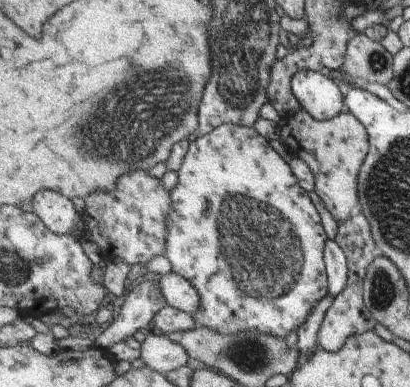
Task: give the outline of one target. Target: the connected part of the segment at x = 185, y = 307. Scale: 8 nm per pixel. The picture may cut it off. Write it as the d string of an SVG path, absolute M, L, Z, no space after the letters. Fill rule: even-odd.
M173 271L158 277L168 305L190 314L194 314L201 307L201 295L188 279Z

